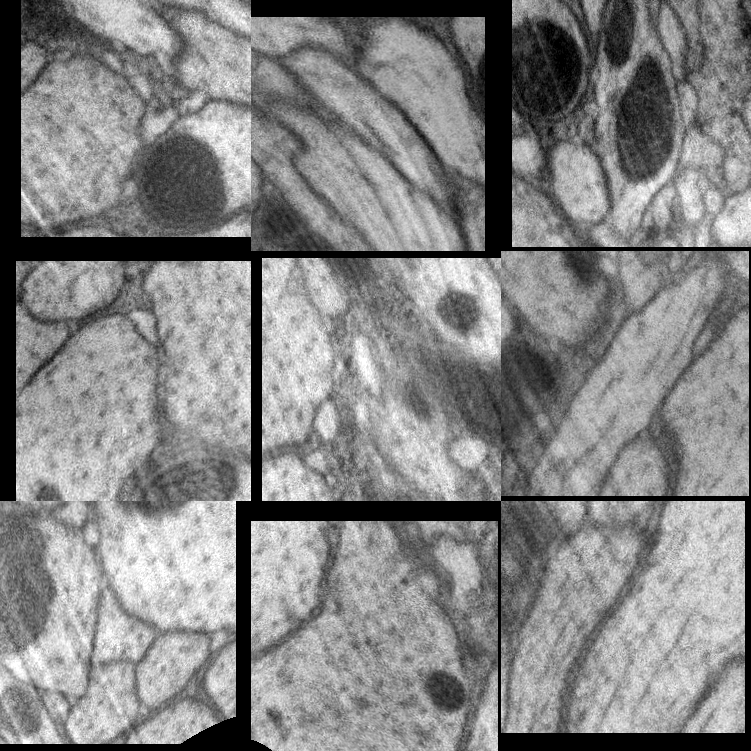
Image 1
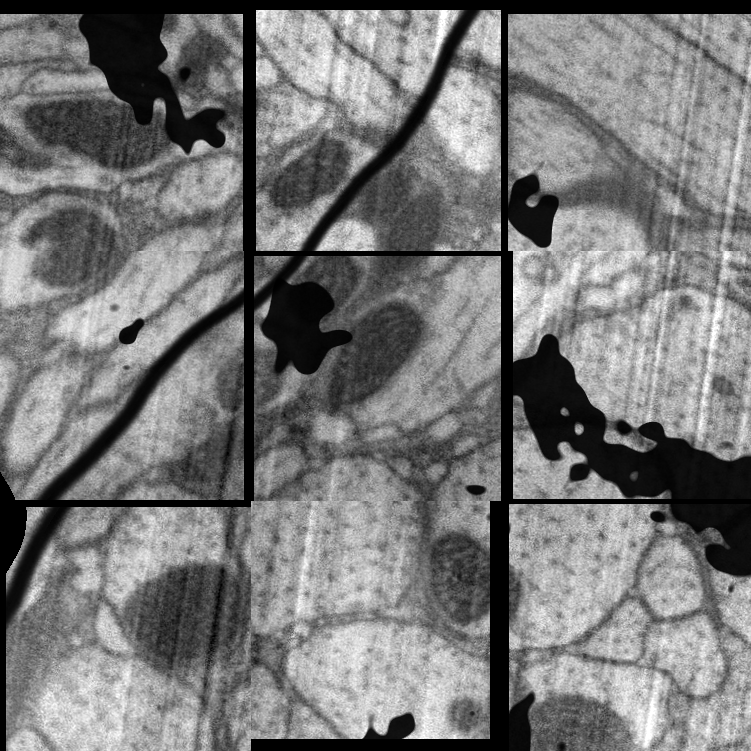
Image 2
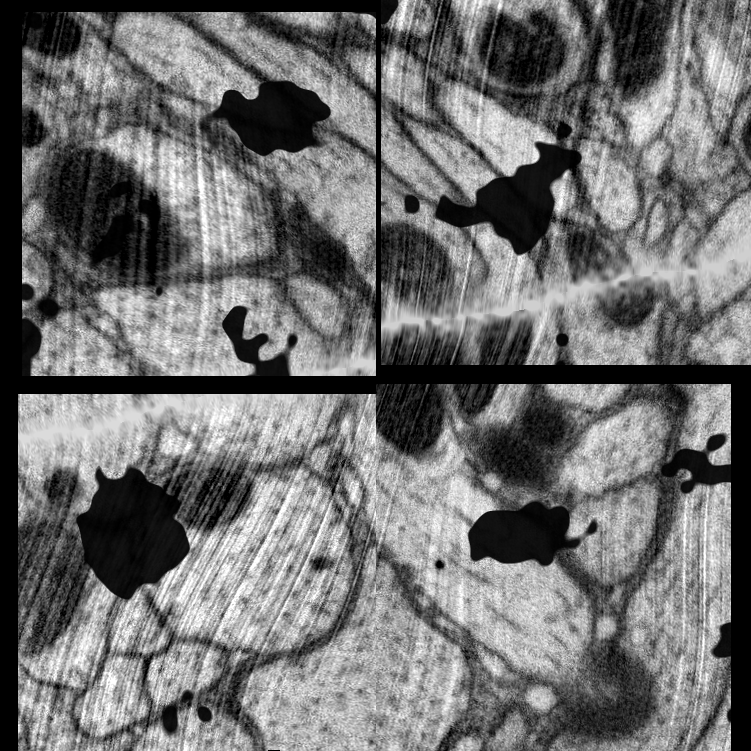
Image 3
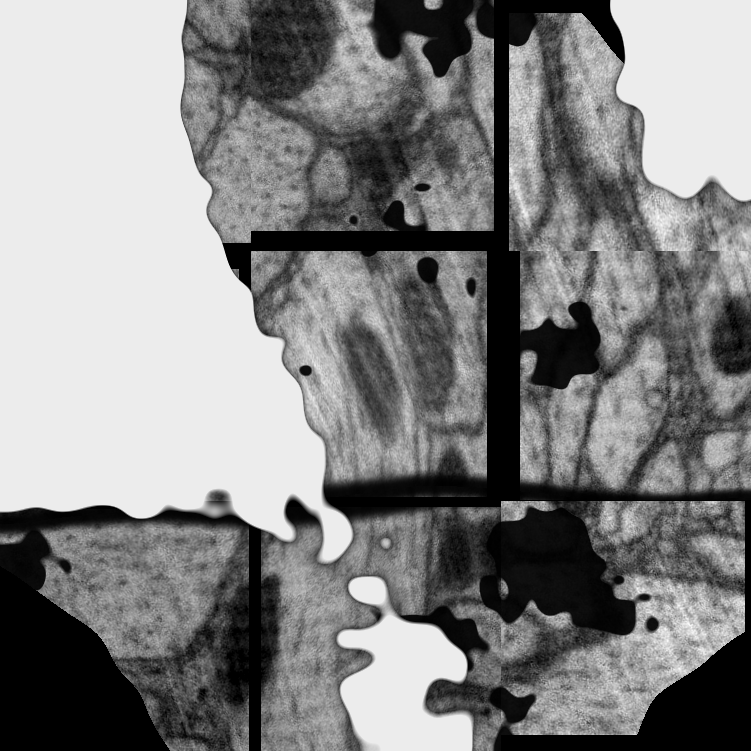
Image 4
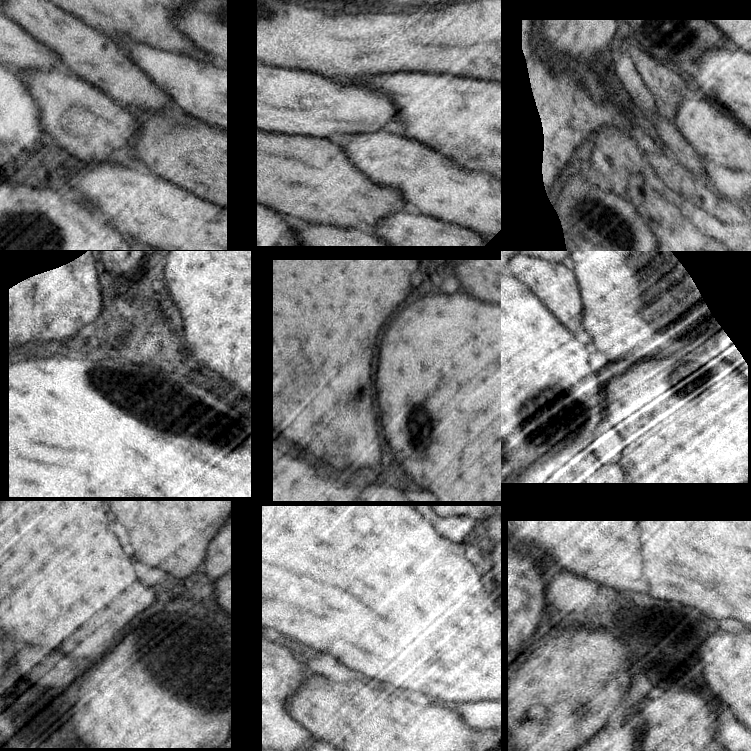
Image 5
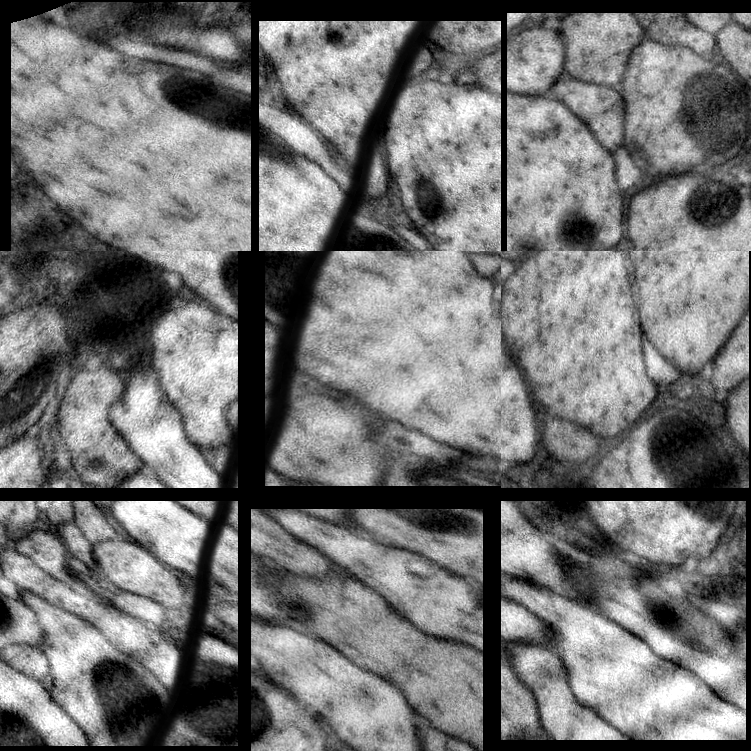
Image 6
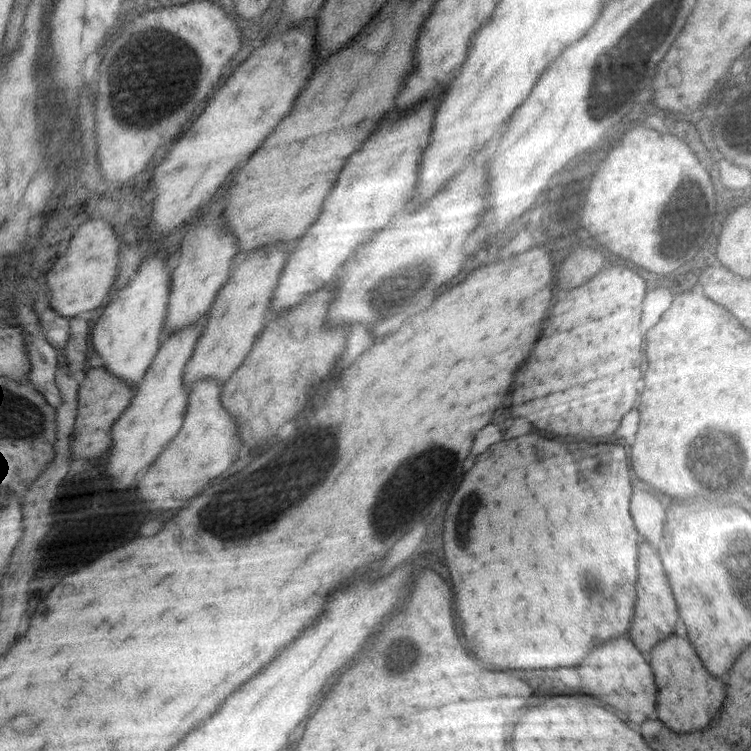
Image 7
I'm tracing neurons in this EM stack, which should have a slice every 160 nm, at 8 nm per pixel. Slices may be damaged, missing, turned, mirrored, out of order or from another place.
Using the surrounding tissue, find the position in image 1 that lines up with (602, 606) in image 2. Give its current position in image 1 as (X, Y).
(141, 601)

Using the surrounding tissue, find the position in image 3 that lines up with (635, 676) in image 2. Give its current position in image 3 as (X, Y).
(97, 653)

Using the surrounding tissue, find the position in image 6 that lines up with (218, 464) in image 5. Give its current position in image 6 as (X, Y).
(285, 198)

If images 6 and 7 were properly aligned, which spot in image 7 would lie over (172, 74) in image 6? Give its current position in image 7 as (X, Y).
(190, 730)

